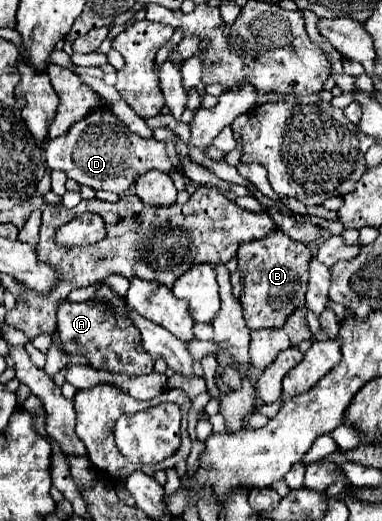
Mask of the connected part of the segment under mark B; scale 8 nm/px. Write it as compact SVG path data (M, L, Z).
M283 231L271 233L263 241L251 241L241 245L237 253L243 291L241 291L241 305L247 327L251 331L257 329L275 329L283 327L287 317L305 305L305 291L307 291L307 265L311 261L311 251L305 243L293 241Z

